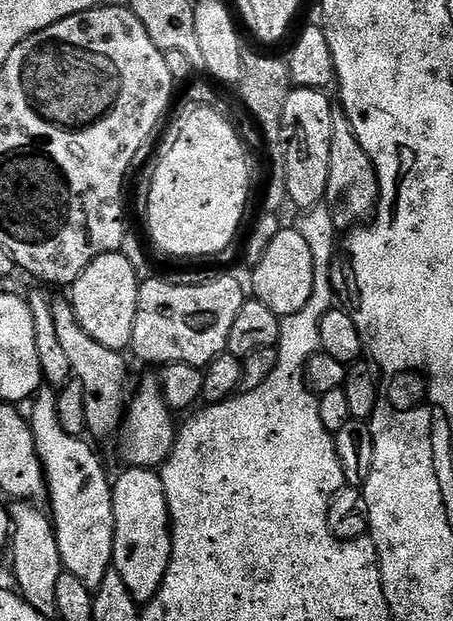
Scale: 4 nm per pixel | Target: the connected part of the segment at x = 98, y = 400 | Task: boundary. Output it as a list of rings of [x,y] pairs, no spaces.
[[[56,299],[51,309],[53,322],[57,325],[57,339],[69,358],[74,379],[81,381],[84,386],[87,432],[95,436],[113,435],[114,437],[120,431],[129,403],[126,355],[123,352],[109,350],[109,346],[101,346],[101,342],[89,338],[89,334],[85,334],[81,322],[77,320],[70,299]]]

